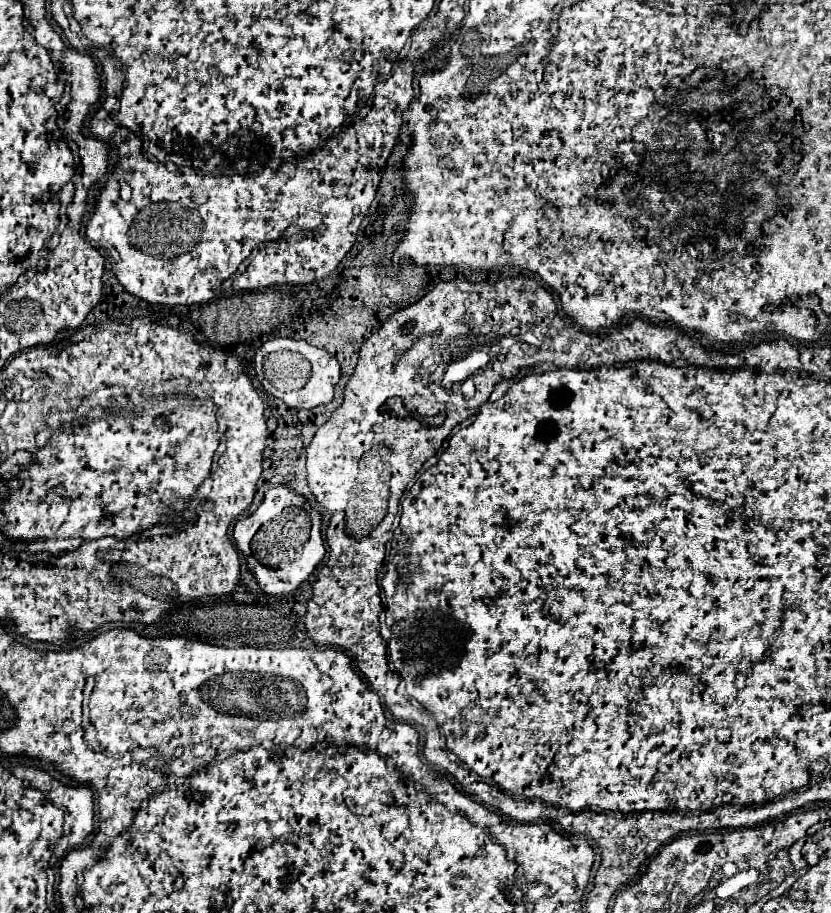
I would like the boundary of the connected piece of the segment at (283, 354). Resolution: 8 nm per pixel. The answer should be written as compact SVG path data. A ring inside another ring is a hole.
M272 338L264 342L256 352L254 366L256 374L266 374L266 378L272 380L270 392L290 408L312 410L330 402L334 396L334 386L340 380L340 364L330 352L316 348L306 340L294 338Z

